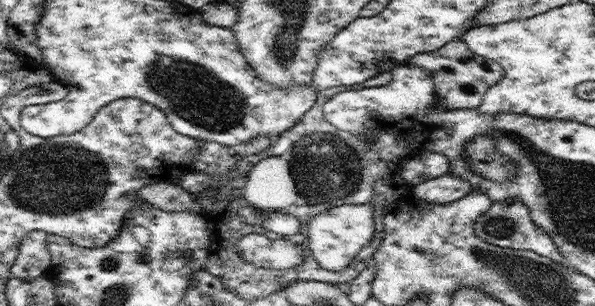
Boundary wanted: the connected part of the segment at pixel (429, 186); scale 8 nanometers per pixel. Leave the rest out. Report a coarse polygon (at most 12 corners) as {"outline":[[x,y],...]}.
{"outline":[[444,174],[412,188],[418,200],[446,208],[464,198],[470,182]]}

